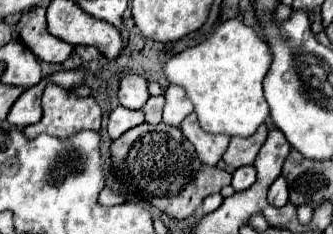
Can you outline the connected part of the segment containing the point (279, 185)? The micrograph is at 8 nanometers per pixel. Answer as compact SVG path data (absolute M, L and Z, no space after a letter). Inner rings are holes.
M279 176L279 178L271 184L267 200L269 200L269 204L273 204L273 206L277 206L277 208L281 208L281 206L287 204L287 200L289 200L289 190L287 190L287 180L285 180L283 176Z

